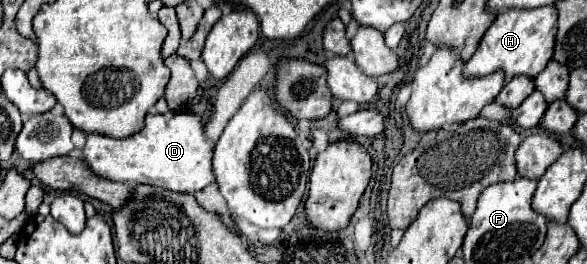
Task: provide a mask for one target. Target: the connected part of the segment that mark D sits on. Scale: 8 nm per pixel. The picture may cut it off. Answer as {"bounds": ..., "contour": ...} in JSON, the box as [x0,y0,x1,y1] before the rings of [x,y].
{"bounds":[84,113,214,193],"contour":[[[148,113],[144,129],[128,139],[112,139],[104,135],[88,135],[84,147],[84,161],[88,167],[106,179],[156,185],[178,193],[196,193],[214,183],[212,173],[214,143],[204,133],[200,115],[176,113],[172,117],[160,113]]]}

